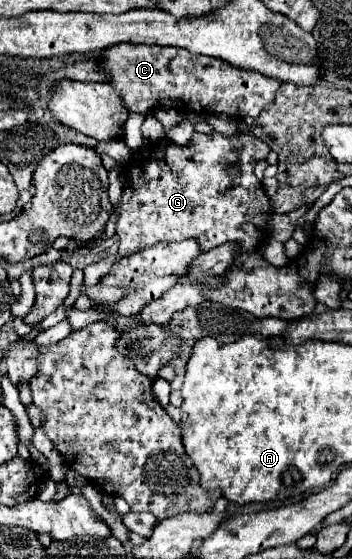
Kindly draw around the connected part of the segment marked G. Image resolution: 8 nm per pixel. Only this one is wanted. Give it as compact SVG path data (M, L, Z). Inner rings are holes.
M194 132L188 144L164 144L154 148L148 160L145 151L134 153L129 164L137 167L142 159L142 177L124 178L122 184L116 220L116 236L120 240L118 254L126 256L158 242L186 238L198 240L202 252L226 242L236 242L238 254L258 250L266 238L266 224L272 210L270 198L254 176L254 164L266 158L268 152L266 142L252 134L228 138L218 132ZM228 166L238 166L240 176L232 180L226 172Z

